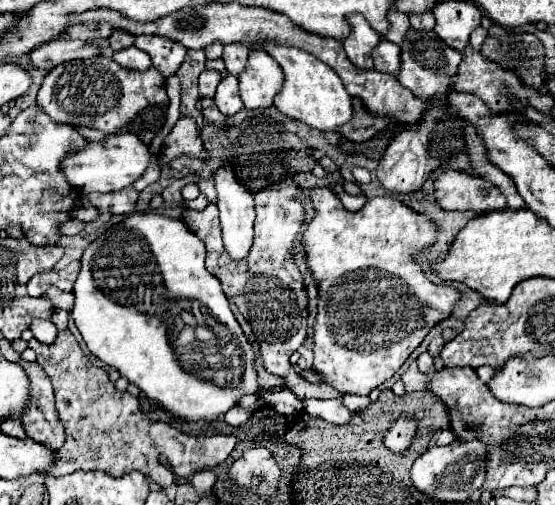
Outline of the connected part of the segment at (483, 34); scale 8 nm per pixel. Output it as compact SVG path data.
M479 26L473 33L470 35L469 43L474 50L480 51L482 44L486 37L488 36L488 31L483 29L482 26Z

